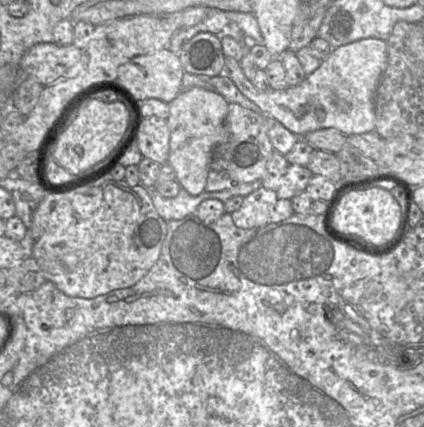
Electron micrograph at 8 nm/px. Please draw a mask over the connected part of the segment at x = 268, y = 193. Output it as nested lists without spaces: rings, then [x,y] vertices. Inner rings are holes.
[[[260,187],[243,198],[241,206],[231,217],[236,227],[253,229],[283,221],[293,215],[290,199],[283,199],[276,191]]]

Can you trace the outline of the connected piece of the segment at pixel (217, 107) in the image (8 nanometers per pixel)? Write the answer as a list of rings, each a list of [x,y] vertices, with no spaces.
[[[200,87],[181,90],[169,103],[167,124],[170,142],[167,163],[173,168],[181,188],[190,195],[205,191],[213,151],[223,139],[223,125],[228,108],[229,103],[222,95]]]

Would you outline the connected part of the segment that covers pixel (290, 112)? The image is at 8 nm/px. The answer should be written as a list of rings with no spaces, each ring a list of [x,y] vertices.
[[[366,38],[334,48],[320,66],[299,85],[283,90],[258,90],[244,75],[240,63],[225,56],[225,72],[238,90],[288,130],[303,138],[308,133],[335,128],[345,136],[375,131],[374,98],[387,67],[387,42]]]

